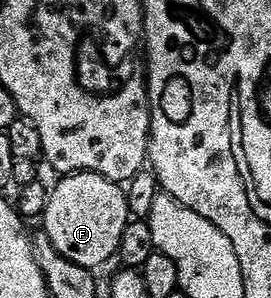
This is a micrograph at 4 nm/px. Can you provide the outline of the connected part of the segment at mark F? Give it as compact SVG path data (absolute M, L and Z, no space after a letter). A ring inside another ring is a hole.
M94 172L71 173L59 178L58 180L60 181L57 183L56 187L54 185L49 192L47 207L44 208L42 214L42 222L44 221L44 229L46 231L46 233L44 233L45 238L51 242L53 247L59 251L60 256L64 257L66 260L78 263L80 266L84 266L93 271L97 270L98 266L104 264L112 257L113 259L115 258L115 255L119 252L120 244L124 240L124 234L129 230L130 225L128 225L128 219L130 217L130 205L123 191L125 188L121 184L108 180L104 176L100 176Z

